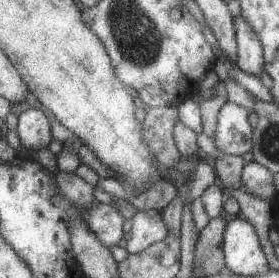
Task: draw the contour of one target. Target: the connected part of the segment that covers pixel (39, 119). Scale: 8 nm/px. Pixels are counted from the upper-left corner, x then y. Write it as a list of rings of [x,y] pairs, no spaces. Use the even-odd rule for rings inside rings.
[[[28,109],[19,115],[17,134],[21,144],[32,149],[45,149],[52,143],[52,125],[44,111]]]

